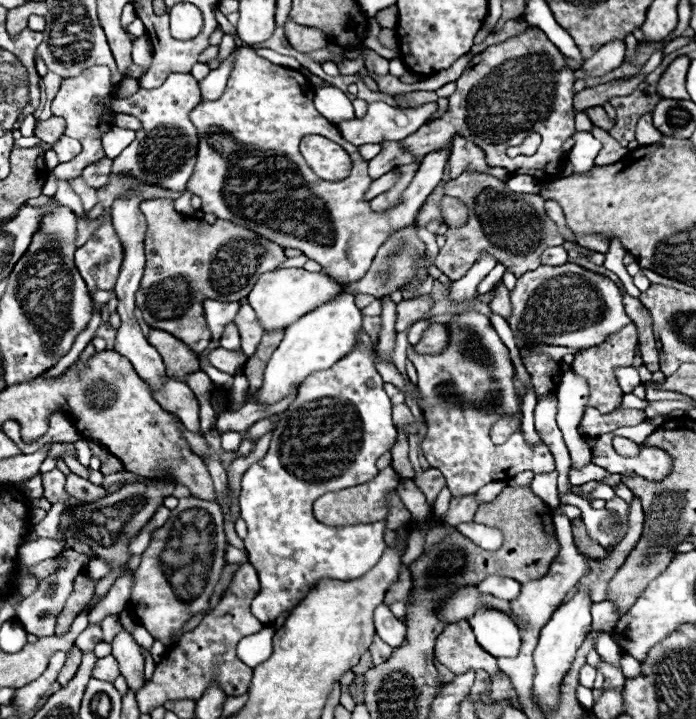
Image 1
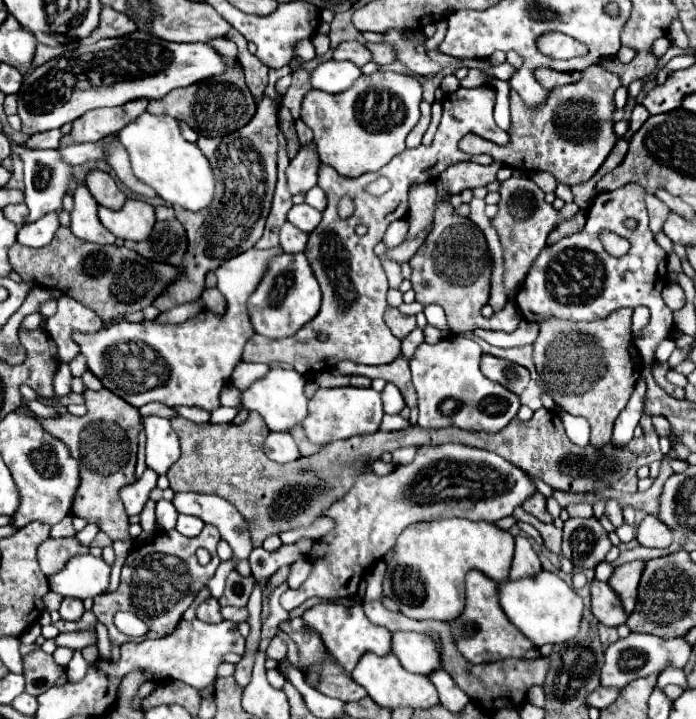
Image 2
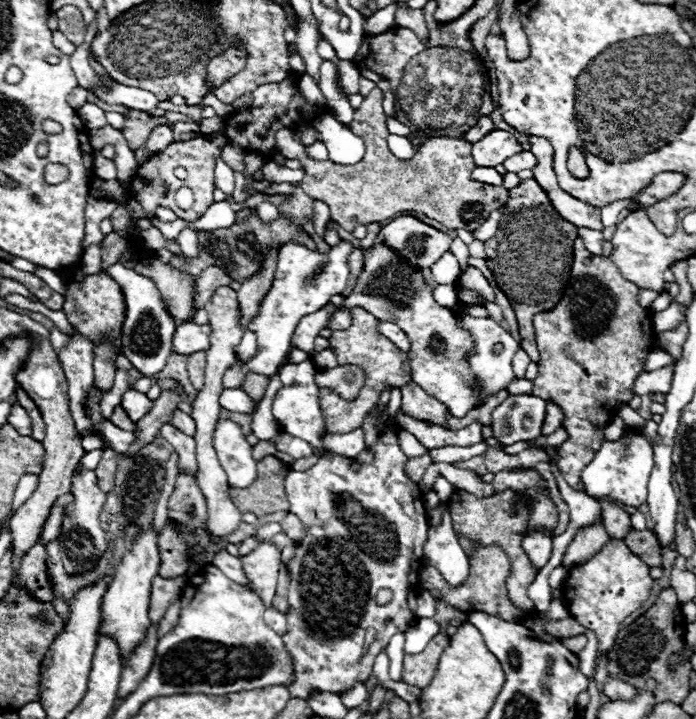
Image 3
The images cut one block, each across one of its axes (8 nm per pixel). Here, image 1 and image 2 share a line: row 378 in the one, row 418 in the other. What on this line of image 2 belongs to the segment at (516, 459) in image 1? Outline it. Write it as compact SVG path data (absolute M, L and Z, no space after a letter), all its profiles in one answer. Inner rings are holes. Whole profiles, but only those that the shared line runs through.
M452 336L442 338L438 344L420 344L410 360L412 382L418 394L420 428L448 428L456 426L470 432L490 432L496 434L516 418L520 408L520 398L504 388L488 380L478 364L480 364L482 348L468 336Z

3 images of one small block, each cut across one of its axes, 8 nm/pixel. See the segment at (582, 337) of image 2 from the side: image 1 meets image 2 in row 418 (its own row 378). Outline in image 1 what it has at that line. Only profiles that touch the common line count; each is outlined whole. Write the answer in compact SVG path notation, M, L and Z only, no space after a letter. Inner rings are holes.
M628 324L620 332L614 332L612 336L608 336L608 340L604 340L602 344L592 346L592 348L584 348L584 350L576 352L574 362L572 362L572 370L578 376L584 376L588 380L588 384L590 384L590 400L588 400L588 406L598 408L600 414L608 414L608 412L612 412L612 410L616 410L620 406L622 392L620 392L618 382L616 382L614 368L624 366L624 364L632 366L636 342L638 342L636 326L634 324Z

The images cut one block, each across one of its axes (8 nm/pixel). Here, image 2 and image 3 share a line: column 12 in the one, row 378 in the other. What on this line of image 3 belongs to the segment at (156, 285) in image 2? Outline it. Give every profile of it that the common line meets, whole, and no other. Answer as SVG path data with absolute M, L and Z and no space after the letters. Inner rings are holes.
M250 372L248 376L246 376L246 380L244 380L244 384L242 384L242 390L258 404L262 398L264 398L264 392L266 392L266 388L268 388L268 378L266 376L260 376L260 374L256 374L256 372Z

